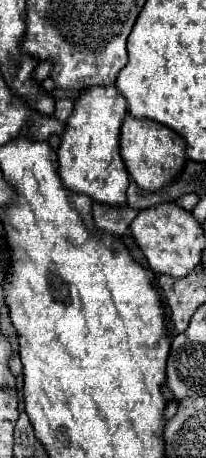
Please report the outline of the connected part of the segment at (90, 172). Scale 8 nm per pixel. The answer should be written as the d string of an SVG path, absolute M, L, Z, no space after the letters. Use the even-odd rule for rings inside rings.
M115 85L109 87L93 87L87 89L75 103L75 109L71 113L71 117L67 119L67 131L65 137L61 137L61 145L59 145L59 177L65 189L73 191L73 193L81 193L91 197L95 203L103 203L103 205L113 205L113 207L121 207L127 203L127 185L129 185L129 173L123 165L123 159L119 155L119 127L123 123L123 117L127 113L127 103L125 99L115 91Z

